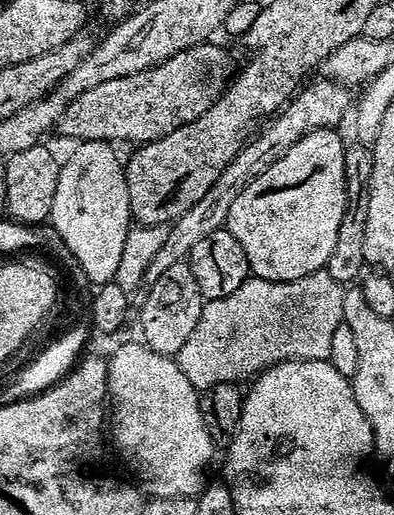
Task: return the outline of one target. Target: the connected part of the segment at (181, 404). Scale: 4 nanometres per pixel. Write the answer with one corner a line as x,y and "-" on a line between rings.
143,341
124,342
108,363
108,396
110,399
110,438
132,461
139,485
145,495
154,498
191,498
199,495
206,485
204,469
212,458
214,443
200,411
200,394
190,384
175,357
154,352

